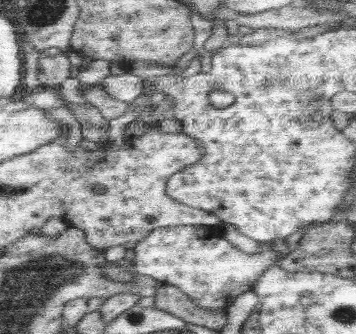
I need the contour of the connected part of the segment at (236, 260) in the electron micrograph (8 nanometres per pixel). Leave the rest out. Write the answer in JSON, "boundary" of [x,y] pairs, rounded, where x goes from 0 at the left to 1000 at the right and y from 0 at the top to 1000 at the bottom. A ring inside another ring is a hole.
{"boundary":[[[466,677],[427,689],[410,713],[382,731],[374,746],[374,778],[382,817],[416,826],[433,841],[444,838],[480,856],[500,859],[522,886],[531,886],[562,922],[587,928],[624,928],[652,910],[674,880],[708,868],[728,829],[770,790],[784,790],[792,775],[764,746],[764,731],[725,728],[719,757],[691,757],[663,746],[626,704],[618,704],[596,677]]]}

